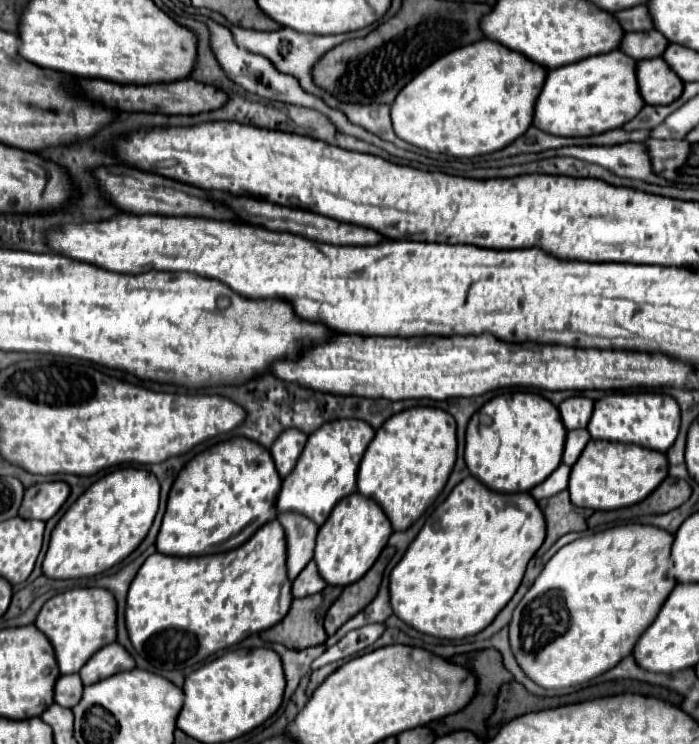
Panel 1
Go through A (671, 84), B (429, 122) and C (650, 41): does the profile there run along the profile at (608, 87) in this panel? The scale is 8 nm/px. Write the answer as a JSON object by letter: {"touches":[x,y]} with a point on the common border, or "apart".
{"A":{"touches":[638,84]},"B":{"touches":[537,98]},"C":{"touches":[628,54]}}

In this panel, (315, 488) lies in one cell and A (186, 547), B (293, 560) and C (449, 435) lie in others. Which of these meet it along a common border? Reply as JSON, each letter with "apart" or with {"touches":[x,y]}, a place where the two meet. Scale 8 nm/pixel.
{"A":{"touches":[277,496]},"B":{"touches":[301,514]},"C":{"touches":[361,459]}}

